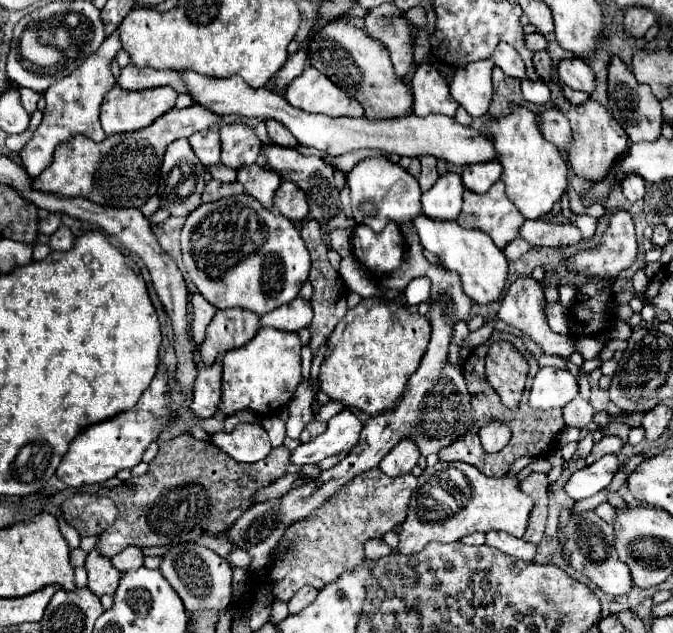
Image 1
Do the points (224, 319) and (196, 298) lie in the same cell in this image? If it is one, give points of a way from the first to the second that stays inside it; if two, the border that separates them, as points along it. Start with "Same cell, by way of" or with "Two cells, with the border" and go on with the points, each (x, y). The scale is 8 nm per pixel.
Two cells, with the border (199, 345), (201, 345), (204, 342), (204, 337), (206, 337), (207, 326), (209, 326), (211, 320), (213, 320), (218, 310)

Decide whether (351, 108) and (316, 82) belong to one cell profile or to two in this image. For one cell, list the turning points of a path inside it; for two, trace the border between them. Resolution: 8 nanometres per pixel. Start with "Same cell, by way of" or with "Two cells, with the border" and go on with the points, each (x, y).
Same cell, by way of (330, 101)

